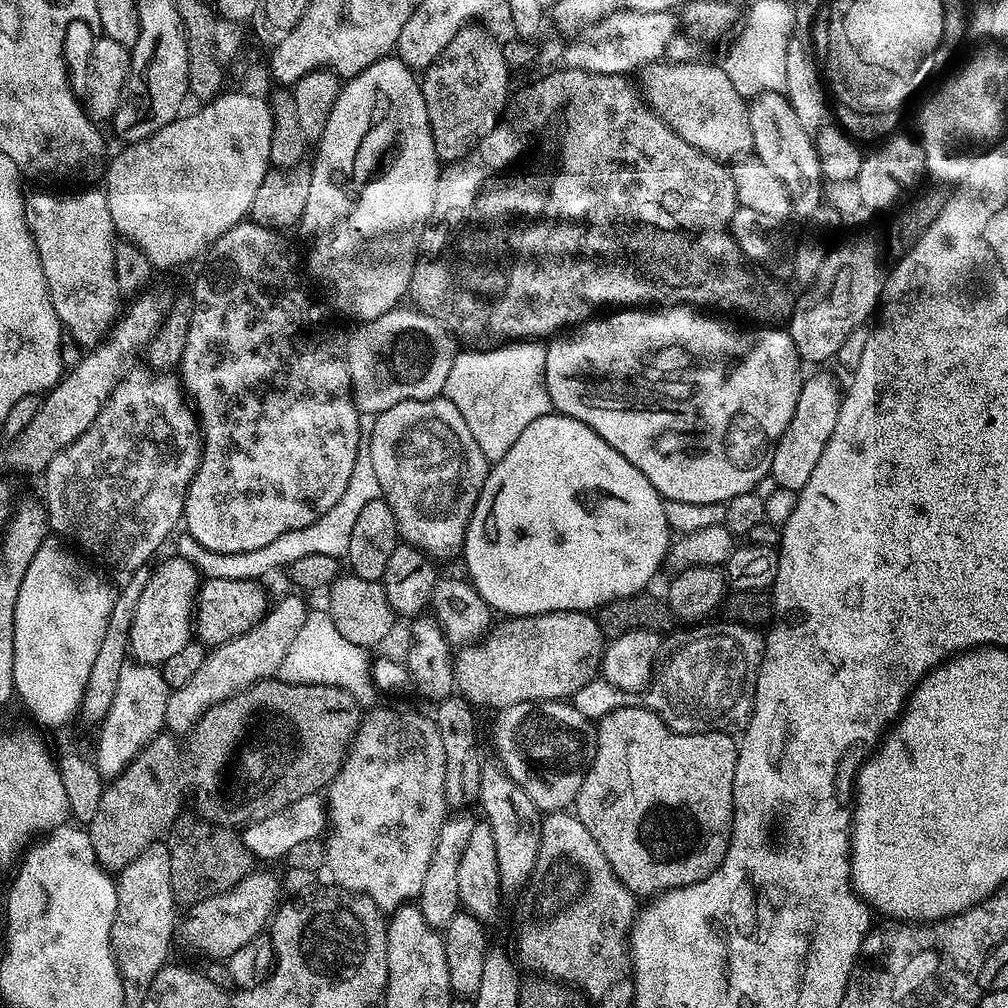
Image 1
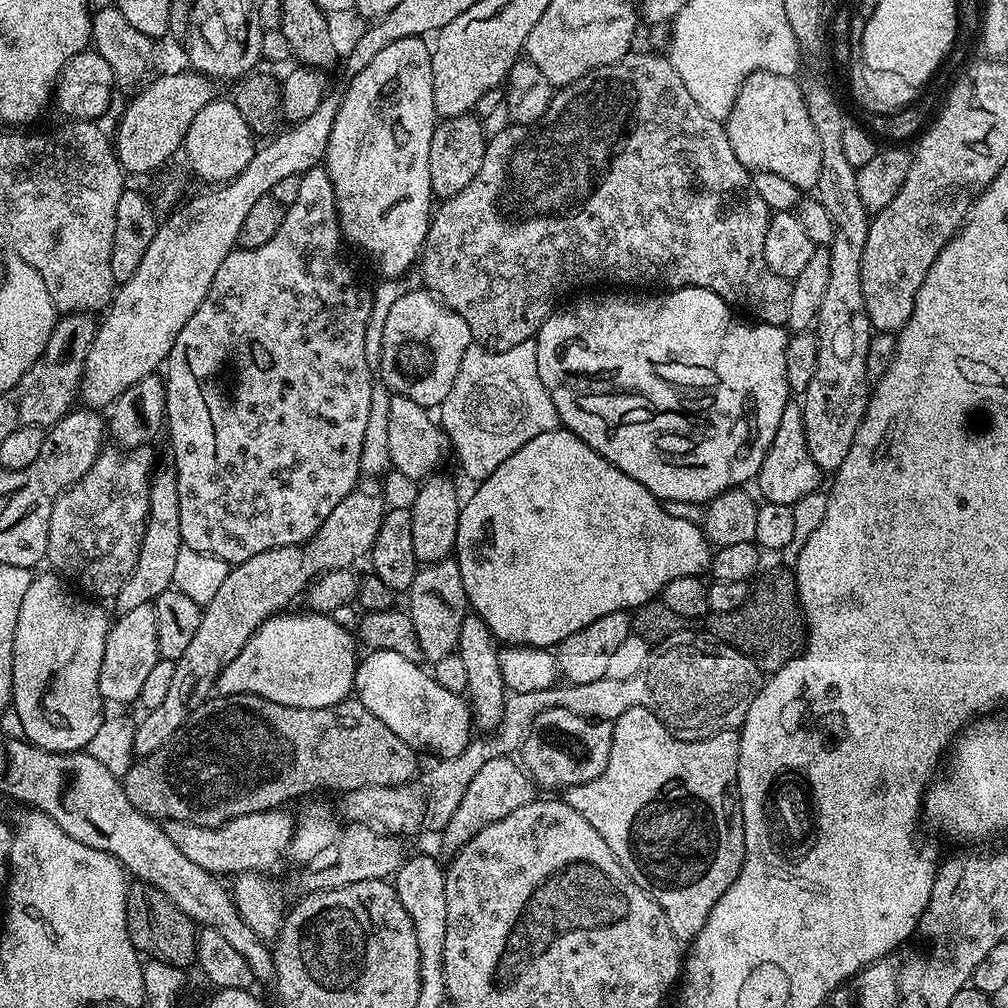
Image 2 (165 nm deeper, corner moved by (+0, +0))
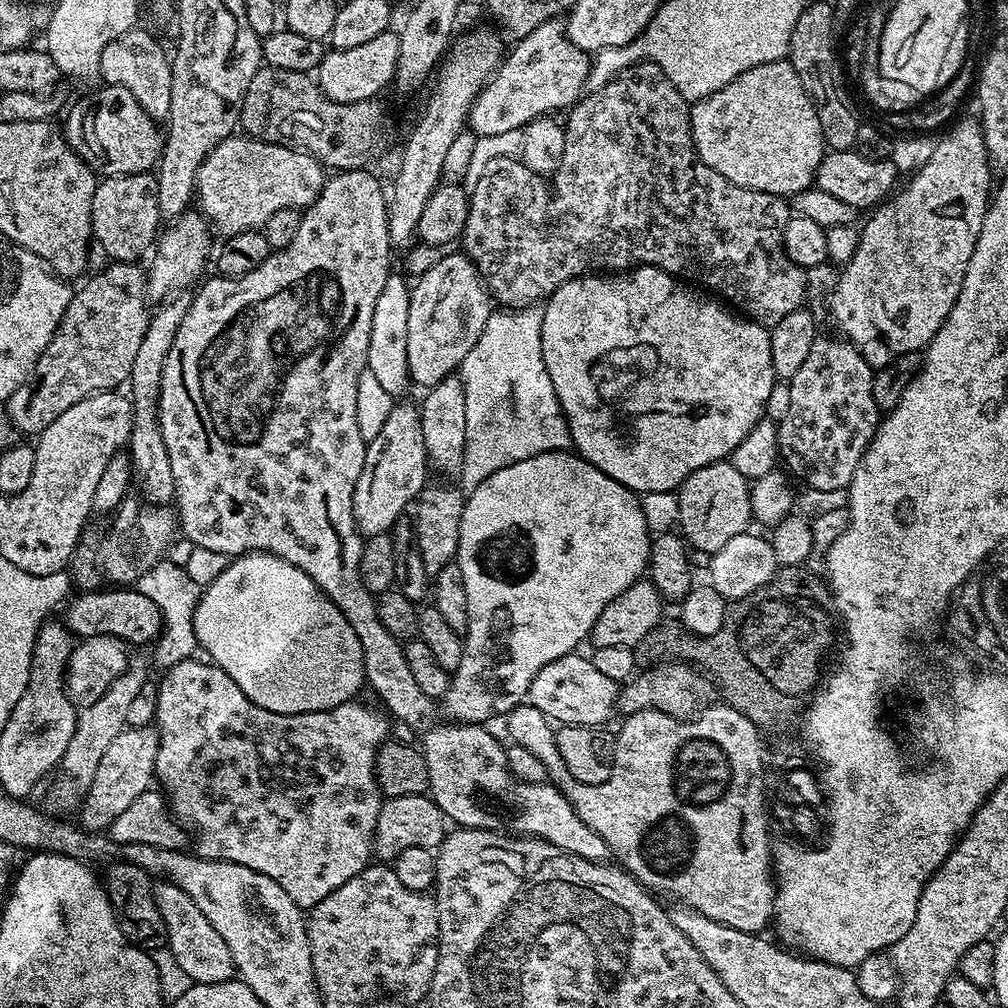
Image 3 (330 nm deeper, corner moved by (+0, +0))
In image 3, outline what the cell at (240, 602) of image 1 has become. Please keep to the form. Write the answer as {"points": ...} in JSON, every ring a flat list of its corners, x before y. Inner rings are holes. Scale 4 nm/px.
{"points":[[112,586,109,589,109,592,84,590,76,594,80,596,73,595,67,601,68,613,62,620,73,637,113,636,132,646,135,644,148,646,161,639,161,632,165,628,163,614,150,600,147,591,135,592,137,589,132,586]]}

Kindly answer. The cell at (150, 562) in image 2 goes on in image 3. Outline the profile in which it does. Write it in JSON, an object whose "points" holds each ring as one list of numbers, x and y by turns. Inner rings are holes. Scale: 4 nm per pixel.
{"points":[[173,294,167,297,159,306,160,309,151,313,146,334,142,338,142,346,138,346,138,354,134,357,134,366,130,377,132,392,132,429,126,448,131,455,132,474,134,484,140,487,139,495,149,505,171,505,173,503,176,487,174,486,174,474,170,471,170,454,166,454,166,442,162,438,162,426,160,425,160,383,162,382,162,366,166,366,166,354,170,354,170,346,174,346,174,334,178,334,178,326,186,318,186,314,192,305,192,296,188,294]]}

